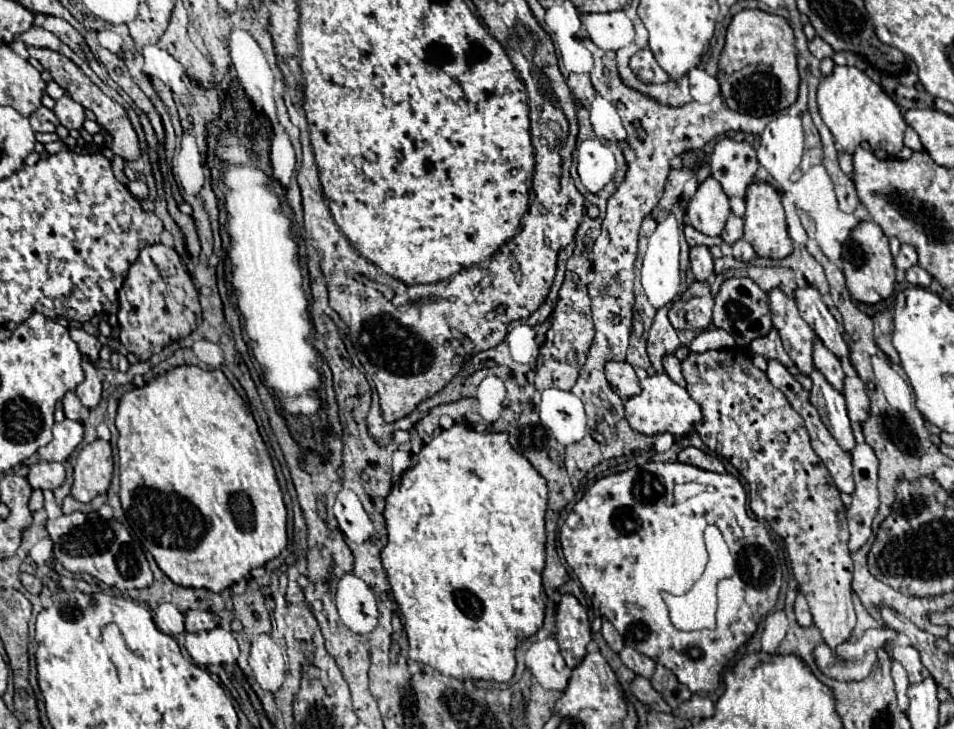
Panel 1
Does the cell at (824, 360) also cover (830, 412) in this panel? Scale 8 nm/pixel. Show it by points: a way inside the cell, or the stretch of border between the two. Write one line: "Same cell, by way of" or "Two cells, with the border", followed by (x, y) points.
Two cells, with the border (816, 369), (823, 374), (825, 380), (835, 390), (843, 393)

